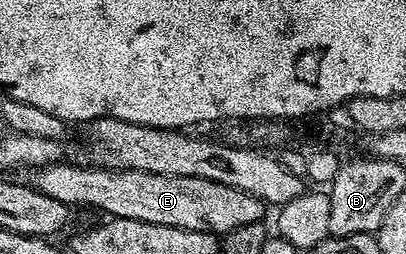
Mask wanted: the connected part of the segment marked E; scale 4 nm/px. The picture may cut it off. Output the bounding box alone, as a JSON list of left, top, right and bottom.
[28,160,268,236]

